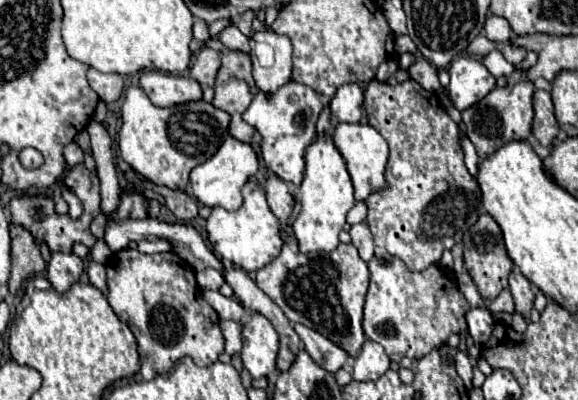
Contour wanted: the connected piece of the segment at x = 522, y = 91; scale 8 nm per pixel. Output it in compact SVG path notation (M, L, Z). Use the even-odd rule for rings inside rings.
M520 82L514 88L494 88L484 100L462 112L462 122L466 124L466 136L474 144L480 158L490 156L496 148L500 148L510 140L526 140L530 136L534 118L532 94L534 94L532 82Z

